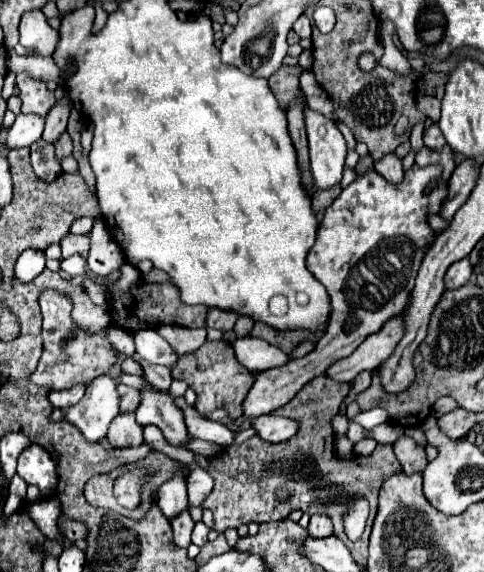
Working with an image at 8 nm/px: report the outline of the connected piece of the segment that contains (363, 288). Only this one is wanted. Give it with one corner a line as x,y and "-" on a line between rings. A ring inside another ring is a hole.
412,166
412,170
404,174
400,186
388,184
378,172
368,172
366,176
358,176
348,188
342,190
342,194
332,202
332,206
326,208
324,220
316,234
316,246
310,250
306,260
308,270
316,274
316,278
326,286
330,294
332,312
330,312
326,334
316,342
316,348
304,358
292,360
280,368
270,368
258,374
254,386
250,388
248,396
242,402
244,418
266,416
276,408
288,404
306,382
310,382
320,374
326,374
326,370
334,362
350,356
366,340
368,334
378,332
386,320
390,320
392,316
404,310
408,296
414,288
414,278
422,264
424,248
434,240
426,216
430,212
436,214
438,206
442,204
442,198
446,198
446,184
438,182
438,178
440,178
440,166
426,166
426,168
-
428,184
432,184
432,192
424,194
424,188

